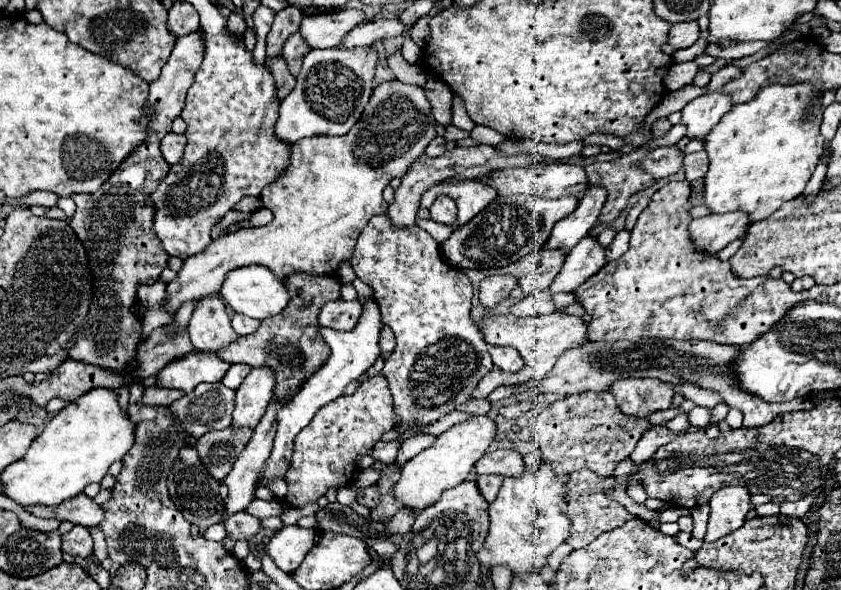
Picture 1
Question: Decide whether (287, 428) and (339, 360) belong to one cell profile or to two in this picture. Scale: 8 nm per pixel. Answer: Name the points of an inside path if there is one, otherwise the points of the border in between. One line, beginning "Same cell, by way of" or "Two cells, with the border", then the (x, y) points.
Same cell, by way of (284, 428)

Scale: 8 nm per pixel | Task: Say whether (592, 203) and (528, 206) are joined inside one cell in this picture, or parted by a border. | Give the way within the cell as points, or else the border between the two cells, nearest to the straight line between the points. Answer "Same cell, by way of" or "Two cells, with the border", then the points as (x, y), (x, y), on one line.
Two cells, with the border (540, 250), (543, 244), (546, 244), (546, 241), (550, 238), (554, 225), (570, 215), (570, 213), (573, 213), (578, 208), (580, 199)

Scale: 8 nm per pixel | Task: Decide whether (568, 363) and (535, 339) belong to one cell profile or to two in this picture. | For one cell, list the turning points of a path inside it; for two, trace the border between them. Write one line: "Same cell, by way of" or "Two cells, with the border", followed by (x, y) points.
Two cells, with the border (506, 386), (542, 379), (554, 367), (558, 357), (563, 355), (563, 352), (574, 347), (581, 347), (589, 342)

